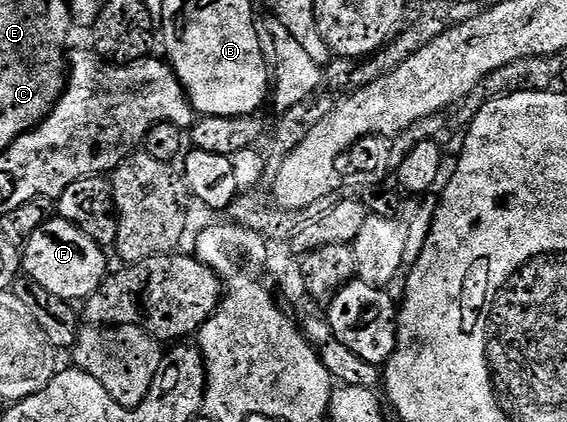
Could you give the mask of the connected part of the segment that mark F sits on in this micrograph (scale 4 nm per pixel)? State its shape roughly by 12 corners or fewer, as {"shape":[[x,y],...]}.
{"shape":[[49,219],[22,245],[41,293],[87,301],[109,275],[105,249]]}

